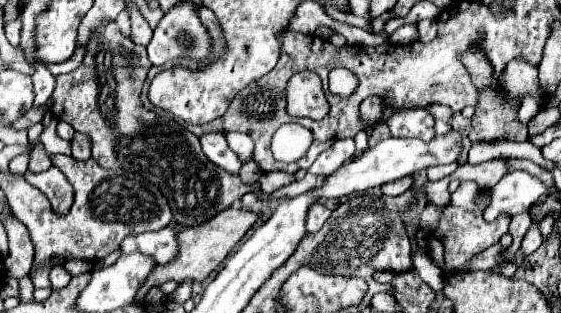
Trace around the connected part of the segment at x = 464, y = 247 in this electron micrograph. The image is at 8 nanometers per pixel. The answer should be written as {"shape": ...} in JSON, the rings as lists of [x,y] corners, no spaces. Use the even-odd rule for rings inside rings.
{"shape":[[[447,207],[441,215],[441,221],[435,229],[435,237],[429,237],[429,257],[433,259],[435,265],[441,267],[443,275],[455,273],[455,271],[469,271],[467,261],[475,255],[481,253],[483,249],[499,243],[501,235],[507,233],[509,227],[509,217],[497,217],[493,223],[483,221],[483,217],[479,217],[479,213],[471,213],[467,209],[455,209],[455,207]]]}

